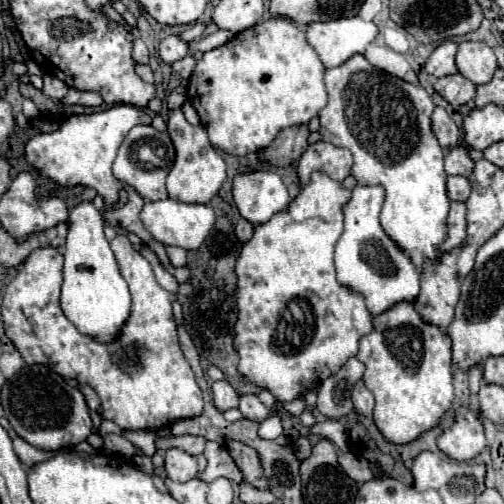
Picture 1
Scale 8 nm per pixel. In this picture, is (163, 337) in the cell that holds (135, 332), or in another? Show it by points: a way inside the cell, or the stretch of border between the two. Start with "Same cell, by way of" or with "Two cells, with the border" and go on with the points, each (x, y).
Same cell, by way of (151, 329)

